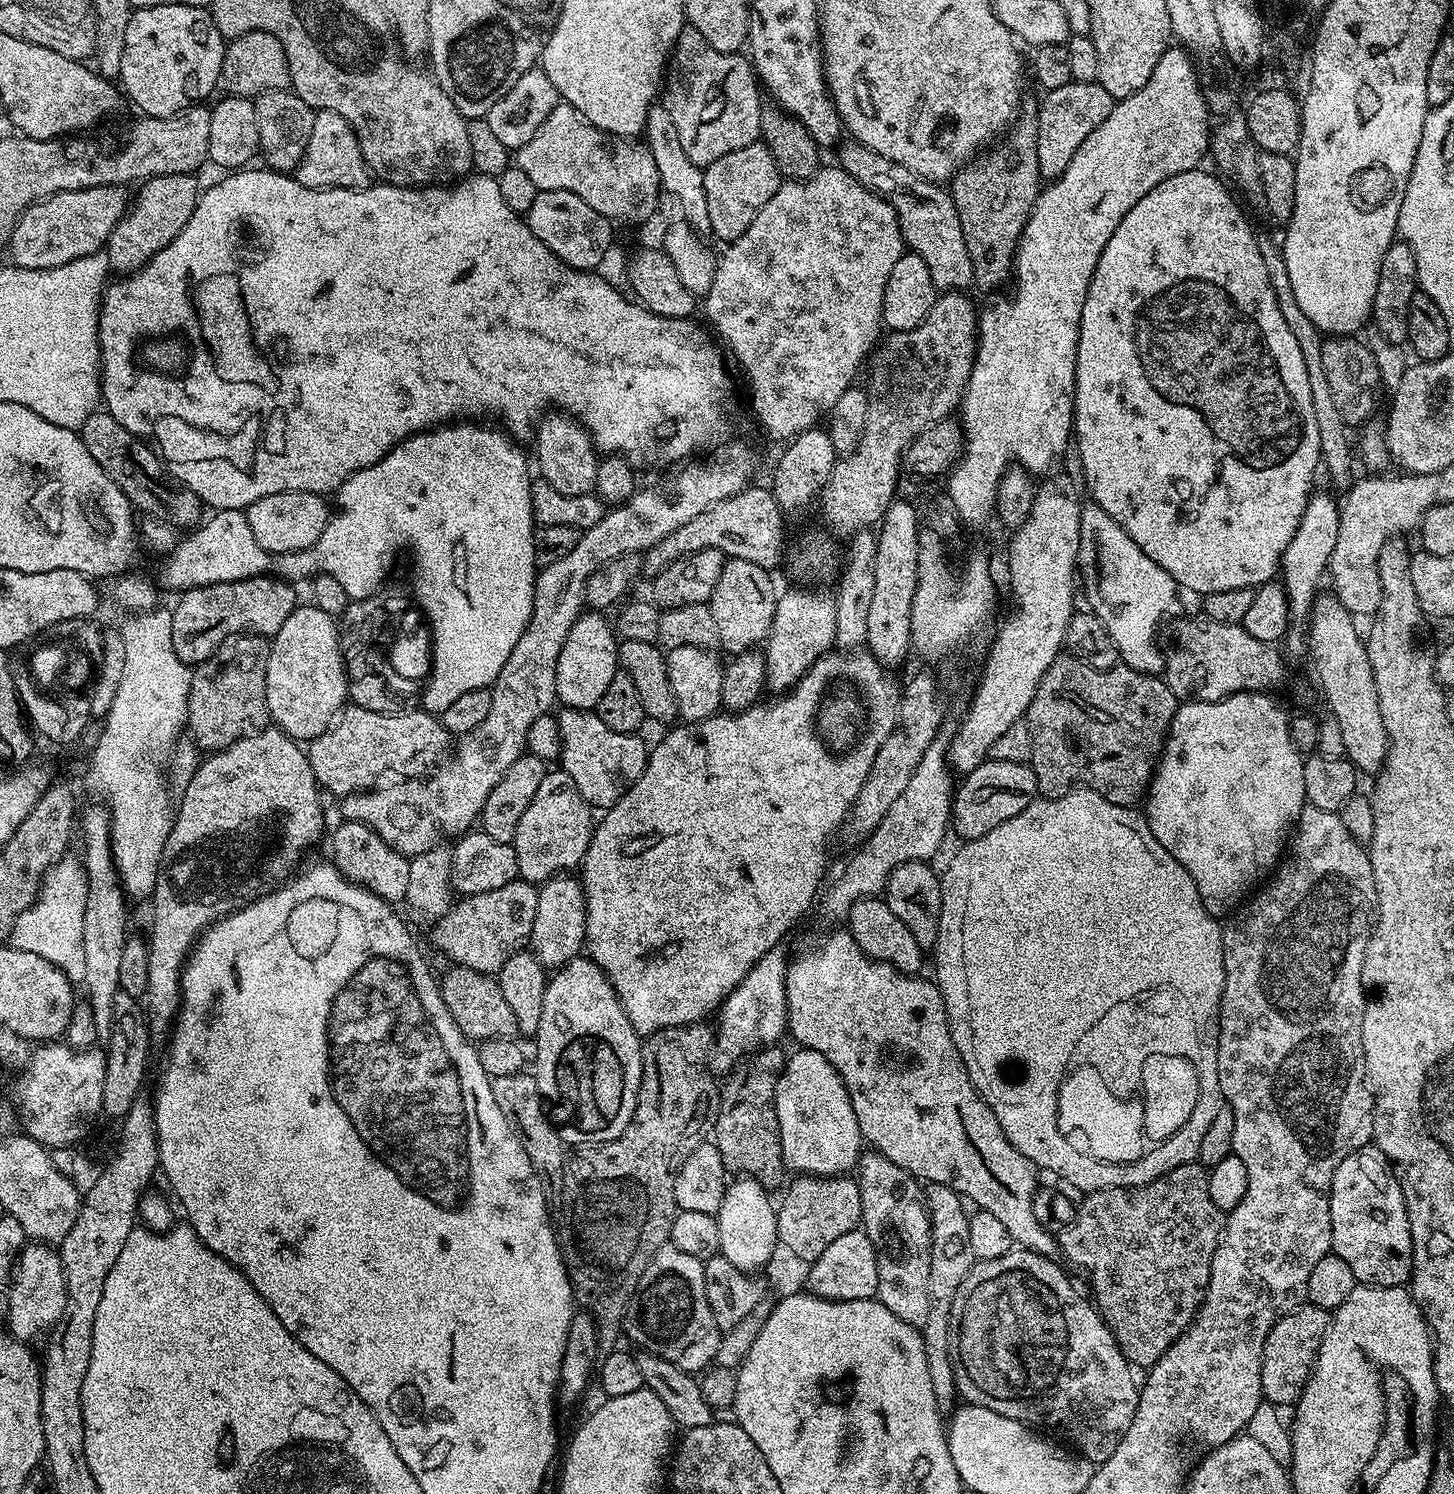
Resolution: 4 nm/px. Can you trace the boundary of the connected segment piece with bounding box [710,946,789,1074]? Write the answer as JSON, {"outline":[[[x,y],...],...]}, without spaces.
{"outline":[[[777,946],[768,951],[720,1005],[720,1021],[714,1024],[714,1047],[710,1052],[710,1064],[715,1071],[717,1068],[723,1074],[731,1073],[745,1058],[765,1046],[775,1045],[779,1041],[776,1039],[785,1035],[788,1027],[786,986],[789,961],[784,960],[782,949]]]}

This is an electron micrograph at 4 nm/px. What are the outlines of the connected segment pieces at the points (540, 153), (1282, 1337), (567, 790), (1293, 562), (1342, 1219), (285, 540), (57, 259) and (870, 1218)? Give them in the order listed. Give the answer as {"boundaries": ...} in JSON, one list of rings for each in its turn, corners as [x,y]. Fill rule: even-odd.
{"boundaries":[[[[561,102],[550,118],[538,126],[538,134],[518,149],[514,164],[534,181],[539,191],[570,190],[570,194],[578,194],[582,202],[594,206],[610,221],[640,224],[655,214],[662,189],[650,150],[643,143],[636,143],[640,142],[603,132],[588,123],[577,108]]],[[[1305,1302],[1272,1327],[1262,1354],[1262,1394],[1265,1401],[1275,1406],[1292,1406],[1300,1399],[1304,1383],[1308,1381],[1312,1365],[1320,1353],[1320,1344],[1328,1332],[1329,1323],[1329,1309]]],[[[563,770],[545,771],[542,786],[538,786],[538,794],[534,794],[534,802],[526,806],[526,814],[522,814],[522,822],[518,822],[518,830],[514,834],[511,845],[516,850],[518,858],[519,879],[527,880],[530,884],[539,885],[554,876],[567,873],[572,867],[579,865],[584,859],[588,843],[592,840],[594,827],[593,809],[582,798],[578,786],[574,786],[574,778]]],[[[1313,495],[1300,519],[1298,530],[1284,551],[1282,561],[1282,583],[1288,592],[1288,615],[1293,621],[1307,621],[1312,614],[1312,603],[1316,601],[1320,579],[1325,579],[1328,559],[1332,556],[1334,542],[1338,542],[1340,506],[1328,496]]],[[[1375,1146],[1359,1148],[1354,1150],[1354,1154],[1342,1158],[1342,1166],[1334,1170],[1334,1182],[1330,1194],[1330,1222],[1332,1223],[1332,1252],[1338,1258],[1342,1258],[1346,1266],[1350,1266],[1350,1274],[1354,1274],[1357,1284],[1375,1284],[1377,1288],[1398,1288],[1409,1283],[1412,1274],[1412,1235],[1408,1225],[1406,1202],[1400,1189],[1400,1179],[1397,1178],[1393,1165],[1389,1164],[1386,1154],[1382,1154],[1380,1148]]],[[[283,492],[282,494],[266,494],[266,498],[258,498],[246,509],[250,522],[250,530],[254,530],[254,542],[262,546],[267,552],[301,552],[303,548],[310,548],[318,542],[322,530],[328,525],[330,504],[319,492]]],[[[103,184],[86,190],[59,192],[30,205],[10,229],[6,251],[12,255],[11,263],[26,270],[46,270],[101,251],[114,226],[118,226],[130,207],[128,191],[118,184]]],[[[875,1150],[861,1151],[860,1159],[854,1169],[854,1179],[860,1186],[862,1194],[862,1218],[860,1223],[862,1230],[870,1238],[872,1245],[876,1247],[876,1257],[878,1258],[878,1290],[876,1296],[880,1303],[886,1306],[886,1310],[893,1312],[898,1318],[902,1318],[907,1324],[915,1324],[923,1326],[926,1322],[926,1314],[930,1311],[930,1254],[932,1253],[932,1227],[928,1221],[928,1210],[924,1203],[922,1195],[921,1181],[912,1176],[906,1170],[902,1170],[902,1166],[894,1166],[894,1162],[890,1162],[890,1158],[886,1158],[881,1152]]]]}

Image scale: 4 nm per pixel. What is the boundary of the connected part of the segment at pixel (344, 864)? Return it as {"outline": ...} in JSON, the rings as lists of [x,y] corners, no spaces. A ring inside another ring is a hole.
{"outline":[[[353,820],[340,822],[332,832],[330,860],[345,878],[359,888],[370,890],[393,906],[404,900],[406,886],[410,883],[410,859],[401,852],[395,852],[373,828],[367,828],[365,824]]]}

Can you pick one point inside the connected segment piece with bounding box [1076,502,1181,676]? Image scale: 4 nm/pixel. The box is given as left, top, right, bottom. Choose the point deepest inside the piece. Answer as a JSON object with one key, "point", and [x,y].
{"point":[1129,593]}

